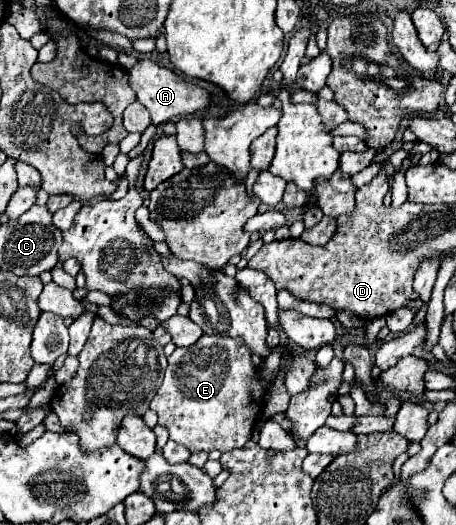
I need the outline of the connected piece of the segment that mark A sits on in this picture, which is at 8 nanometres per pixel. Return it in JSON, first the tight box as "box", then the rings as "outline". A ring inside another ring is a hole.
{"box":[128,59,210,125],"outline":[[[142,59],[138,61],[134,67],[128,69],[128,79],[130,79],[130,87],[136,93],[136,101],[140,101],[152,115],[150,125],[160,125],[166,123],[174,117],[182,117],[182,115],[190,115],[198,109],[208,107],[210,103],[210,93],[204,91],[202,87],[184,81],[180,75],[176,75],[174,71],[160,67],[158,63],[150,61],[150,59]]]}

